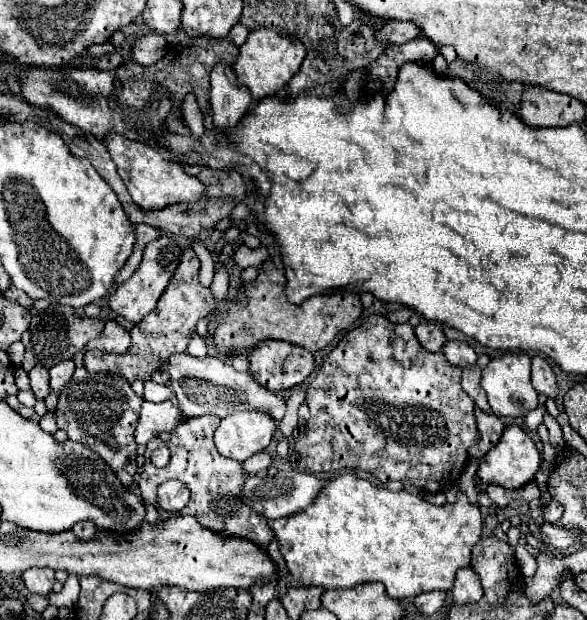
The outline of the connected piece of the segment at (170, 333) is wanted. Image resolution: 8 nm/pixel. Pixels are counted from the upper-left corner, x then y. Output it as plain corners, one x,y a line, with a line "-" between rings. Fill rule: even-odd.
184,248
184,254
180,258
180,266
176,268
176,274
172,276
170,286
160,296
160,302
152,314
148,314
144,320
140,320
132,330
132,350
128,354
102,354
100,350
88,350
84,356
84,366
90,372
112,372
124,376
128,382
142,380
148,382
152,372
162,368
168,358
176,352
184,352
192,334
196,332
196,324
200,318
204,318
214,308
214,298
210,294
210,288
204,288
198,282
198,268
200,260
194,254
192,248

